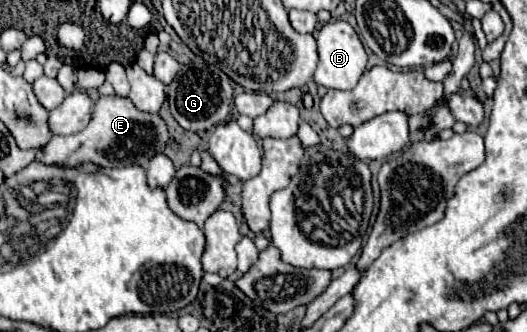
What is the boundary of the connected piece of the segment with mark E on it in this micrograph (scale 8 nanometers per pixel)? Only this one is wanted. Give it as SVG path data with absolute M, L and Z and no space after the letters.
M101 97L93 107L89 125L83 131L65 137L51 137L47 147L37 151L35 161L59 167L81 167L85 163L95 163L107 169L127 165L147 167L155 153L163 153L167 141L167 125L159 115L139 111L127 97Z

